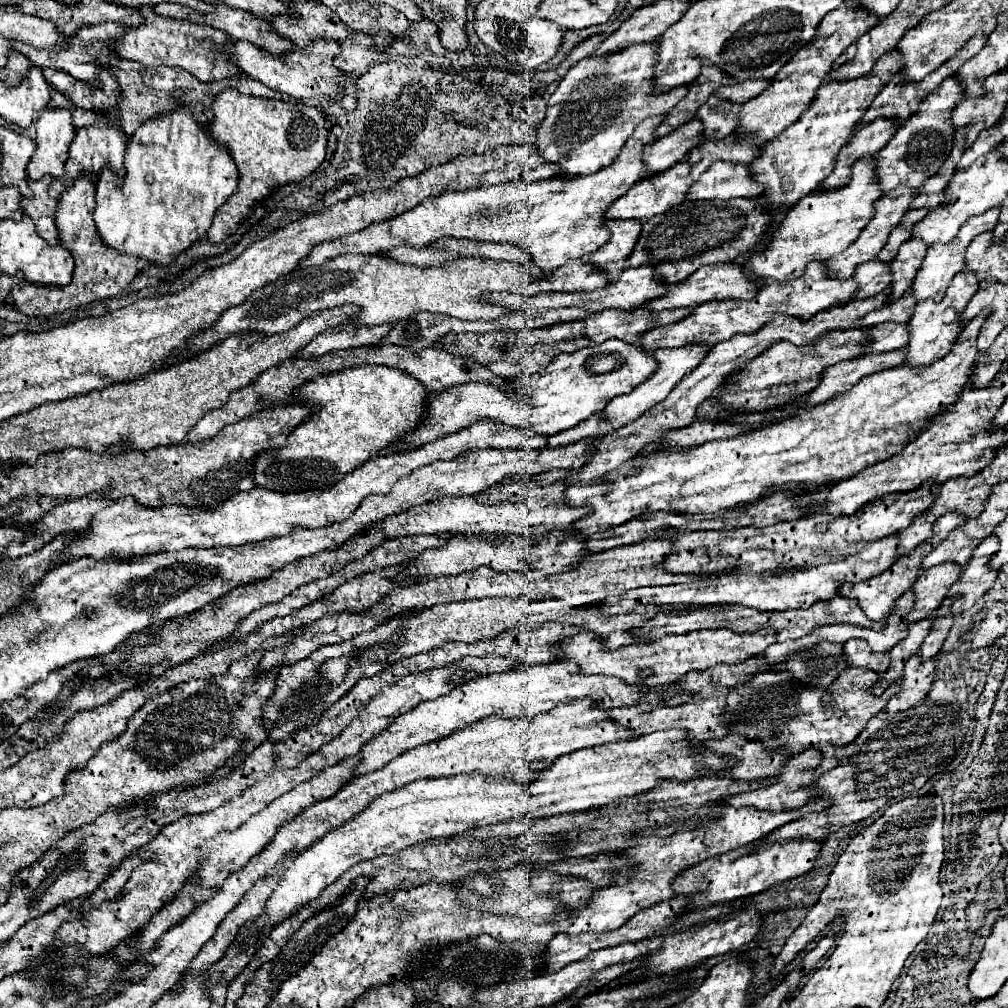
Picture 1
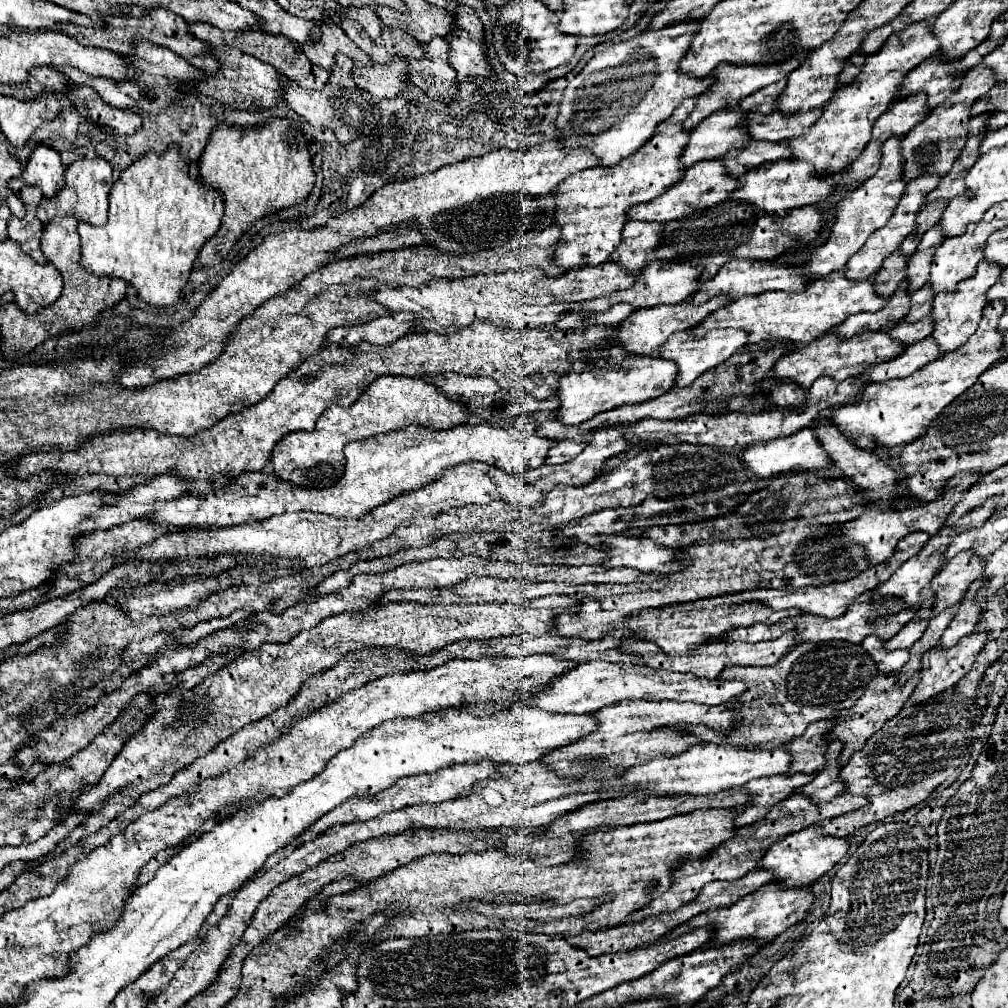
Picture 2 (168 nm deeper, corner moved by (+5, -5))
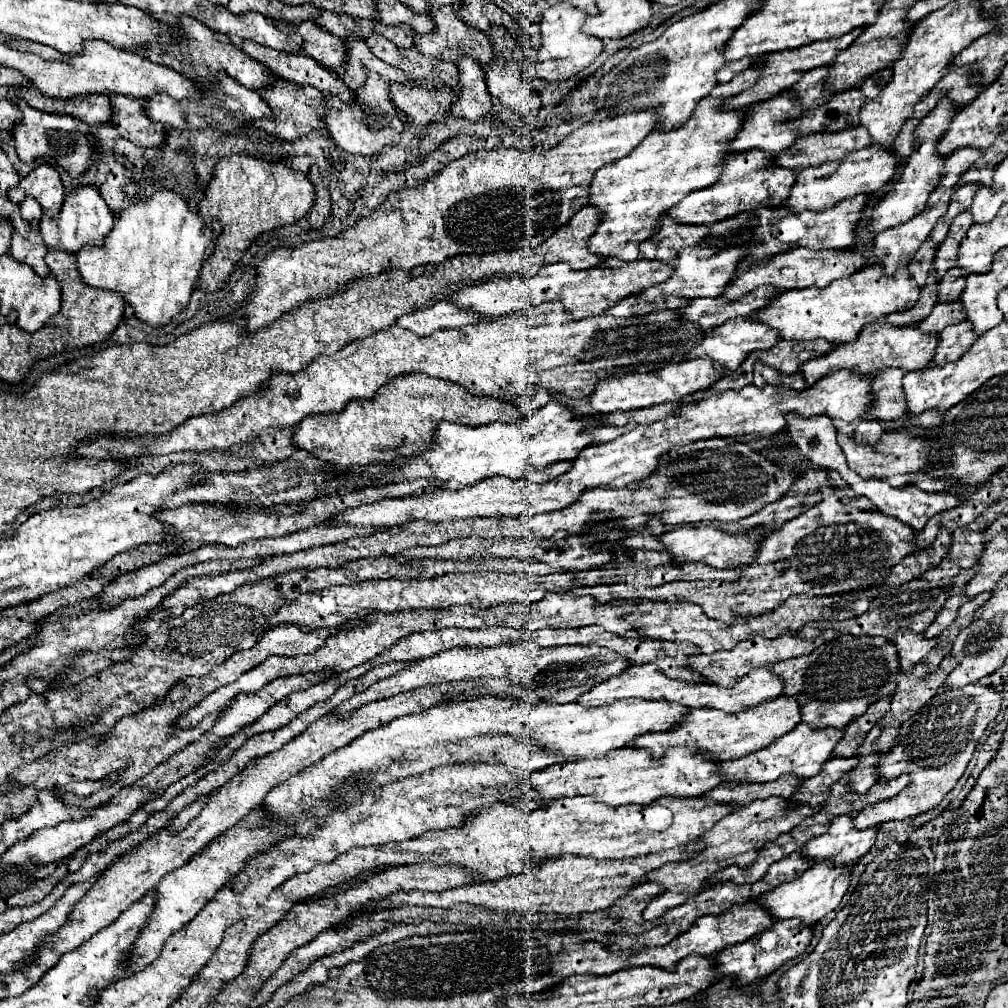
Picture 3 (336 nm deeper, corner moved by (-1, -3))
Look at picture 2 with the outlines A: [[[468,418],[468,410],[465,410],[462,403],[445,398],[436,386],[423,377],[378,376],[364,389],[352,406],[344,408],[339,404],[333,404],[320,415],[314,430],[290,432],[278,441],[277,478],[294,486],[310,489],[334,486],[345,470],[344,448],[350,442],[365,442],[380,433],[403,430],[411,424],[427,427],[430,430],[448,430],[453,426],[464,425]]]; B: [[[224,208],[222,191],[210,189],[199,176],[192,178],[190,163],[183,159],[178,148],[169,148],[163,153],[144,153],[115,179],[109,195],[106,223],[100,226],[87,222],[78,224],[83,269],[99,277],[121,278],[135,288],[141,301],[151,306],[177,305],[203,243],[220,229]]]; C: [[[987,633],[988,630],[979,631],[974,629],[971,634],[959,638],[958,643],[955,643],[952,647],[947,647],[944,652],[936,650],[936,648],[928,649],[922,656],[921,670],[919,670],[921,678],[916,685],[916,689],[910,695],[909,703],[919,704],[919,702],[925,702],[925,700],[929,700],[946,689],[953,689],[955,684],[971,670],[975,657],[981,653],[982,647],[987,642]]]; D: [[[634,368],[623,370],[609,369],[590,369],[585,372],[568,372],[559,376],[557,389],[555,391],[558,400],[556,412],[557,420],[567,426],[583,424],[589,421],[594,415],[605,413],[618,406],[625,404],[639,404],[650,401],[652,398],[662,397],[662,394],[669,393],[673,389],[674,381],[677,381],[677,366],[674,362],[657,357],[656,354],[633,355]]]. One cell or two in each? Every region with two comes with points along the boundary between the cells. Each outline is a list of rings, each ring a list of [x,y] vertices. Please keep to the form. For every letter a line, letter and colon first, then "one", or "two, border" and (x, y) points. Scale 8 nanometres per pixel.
A: one
B: one
C: one
D: one

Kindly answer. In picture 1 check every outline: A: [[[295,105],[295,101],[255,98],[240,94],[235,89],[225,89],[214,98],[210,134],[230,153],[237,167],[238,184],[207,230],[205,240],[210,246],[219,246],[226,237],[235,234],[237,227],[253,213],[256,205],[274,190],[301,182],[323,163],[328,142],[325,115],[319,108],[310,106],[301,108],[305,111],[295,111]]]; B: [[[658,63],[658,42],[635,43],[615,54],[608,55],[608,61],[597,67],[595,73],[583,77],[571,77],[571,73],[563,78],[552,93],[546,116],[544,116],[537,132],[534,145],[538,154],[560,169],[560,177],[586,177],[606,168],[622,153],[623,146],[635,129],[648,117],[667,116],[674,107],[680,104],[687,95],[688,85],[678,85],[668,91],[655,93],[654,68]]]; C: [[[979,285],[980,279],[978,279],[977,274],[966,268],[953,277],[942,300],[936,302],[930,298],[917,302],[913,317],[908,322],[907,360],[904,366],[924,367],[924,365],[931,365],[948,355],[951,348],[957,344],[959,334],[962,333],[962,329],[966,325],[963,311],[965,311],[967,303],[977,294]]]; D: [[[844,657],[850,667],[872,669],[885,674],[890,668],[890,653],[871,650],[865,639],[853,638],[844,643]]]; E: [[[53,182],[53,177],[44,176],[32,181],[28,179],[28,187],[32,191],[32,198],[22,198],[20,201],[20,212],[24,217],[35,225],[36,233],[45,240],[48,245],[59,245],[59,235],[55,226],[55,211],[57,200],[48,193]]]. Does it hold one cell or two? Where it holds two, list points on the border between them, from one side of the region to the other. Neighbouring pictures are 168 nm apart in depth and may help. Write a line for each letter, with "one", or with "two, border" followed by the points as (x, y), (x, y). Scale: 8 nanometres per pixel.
A: one
B: one
C: one
D: one
E: one

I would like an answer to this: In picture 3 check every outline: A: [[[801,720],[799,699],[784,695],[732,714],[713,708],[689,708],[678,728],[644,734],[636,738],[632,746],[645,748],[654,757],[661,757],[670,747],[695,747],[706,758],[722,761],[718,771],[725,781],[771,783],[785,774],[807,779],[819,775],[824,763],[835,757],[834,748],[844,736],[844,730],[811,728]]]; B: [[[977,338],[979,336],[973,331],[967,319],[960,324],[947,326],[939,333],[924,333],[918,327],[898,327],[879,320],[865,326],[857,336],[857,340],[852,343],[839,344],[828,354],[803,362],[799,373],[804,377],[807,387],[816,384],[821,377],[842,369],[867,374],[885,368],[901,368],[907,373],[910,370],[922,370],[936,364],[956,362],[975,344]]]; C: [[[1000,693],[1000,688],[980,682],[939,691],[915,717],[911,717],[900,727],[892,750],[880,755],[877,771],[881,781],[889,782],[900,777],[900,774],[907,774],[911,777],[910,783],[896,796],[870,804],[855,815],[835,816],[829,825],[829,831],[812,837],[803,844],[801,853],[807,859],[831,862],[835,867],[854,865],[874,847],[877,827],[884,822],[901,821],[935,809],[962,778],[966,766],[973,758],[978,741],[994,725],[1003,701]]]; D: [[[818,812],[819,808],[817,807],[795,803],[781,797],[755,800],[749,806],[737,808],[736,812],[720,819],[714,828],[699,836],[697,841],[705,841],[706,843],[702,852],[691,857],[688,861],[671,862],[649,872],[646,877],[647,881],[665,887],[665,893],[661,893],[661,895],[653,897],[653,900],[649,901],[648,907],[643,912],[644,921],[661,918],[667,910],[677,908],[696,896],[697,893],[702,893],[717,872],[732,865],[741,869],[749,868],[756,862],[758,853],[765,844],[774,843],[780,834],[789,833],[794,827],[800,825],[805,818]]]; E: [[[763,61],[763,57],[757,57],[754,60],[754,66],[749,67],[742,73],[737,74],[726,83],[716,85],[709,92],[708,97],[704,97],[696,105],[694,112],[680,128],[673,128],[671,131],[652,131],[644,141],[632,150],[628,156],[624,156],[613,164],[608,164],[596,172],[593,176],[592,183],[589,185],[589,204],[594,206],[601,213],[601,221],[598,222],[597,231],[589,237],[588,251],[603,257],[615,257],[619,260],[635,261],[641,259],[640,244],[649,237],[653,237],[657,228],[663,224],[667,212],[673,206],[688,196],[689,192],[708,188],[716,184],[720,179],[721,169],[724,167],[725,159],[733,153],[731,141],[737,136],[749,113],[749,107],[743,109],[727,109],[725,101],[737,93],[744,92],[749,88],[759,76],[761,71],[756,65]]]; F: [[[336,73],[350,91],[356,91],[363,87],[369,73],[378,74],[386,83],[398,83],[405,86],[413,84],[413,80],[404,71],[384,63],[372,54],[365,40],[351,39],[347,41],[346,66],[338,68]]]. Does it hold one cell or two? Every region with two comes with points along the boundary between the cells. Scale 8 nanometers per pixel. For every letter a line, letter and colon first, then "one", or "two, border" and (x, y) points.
A: two, border (800, 723), (779, 735), (765, 747), (722, 762)
B: two, border (939, 333), (938, 342), (932, 353), (932, 358), (926, 364), (927, 366)
C: two, border (853, 815), (852, 823), (859, 829), (870, 826), (876, 827)
D: one
E: one
F: one

